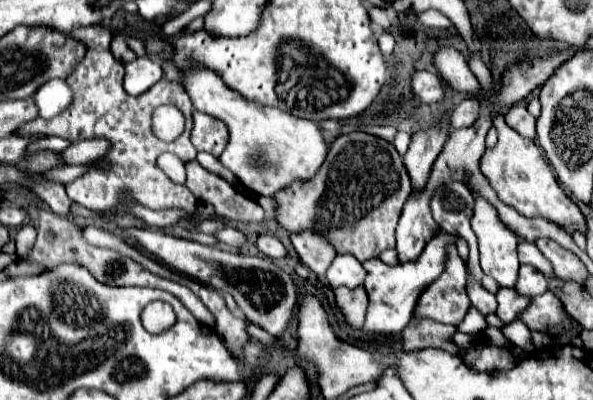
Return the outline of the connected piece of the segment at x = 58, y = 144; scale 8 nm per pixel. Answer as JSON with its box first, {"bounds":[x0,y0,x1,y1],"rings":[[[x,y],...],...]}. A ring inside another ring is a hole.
{"bounds":[26,138,70,156],"rings":[[[44,138],[44,140],[36,142],[36,144],[32,144],[32,146],[26,150],[26,156],[28,156],[28,154],[34,154],[34,152],[38,152],[38,150],[46,150],[46,148],[56,150],[56,152],[62,152],[62,150],[66,150],[68,146],[70,146],[70,144],[66,142],[66,138]]]}

